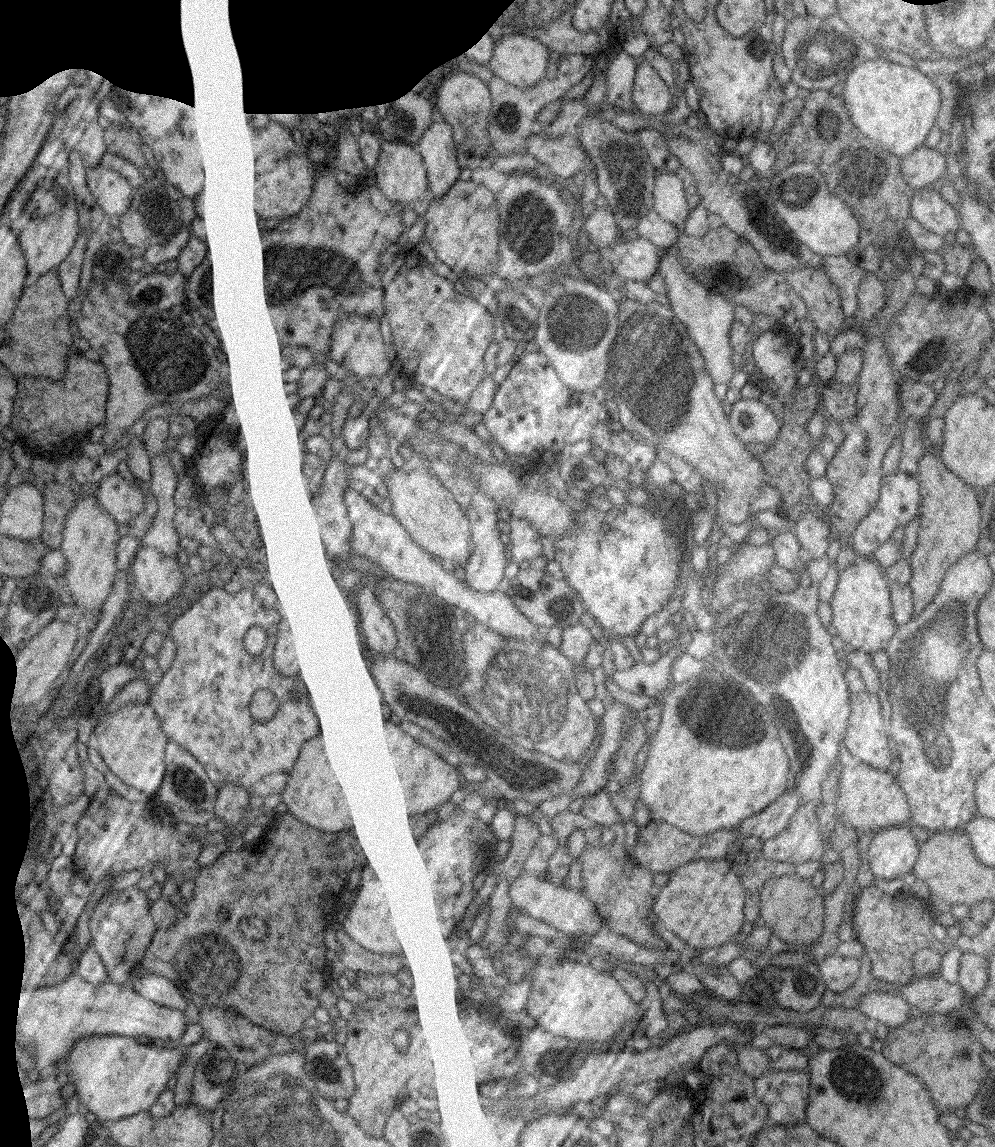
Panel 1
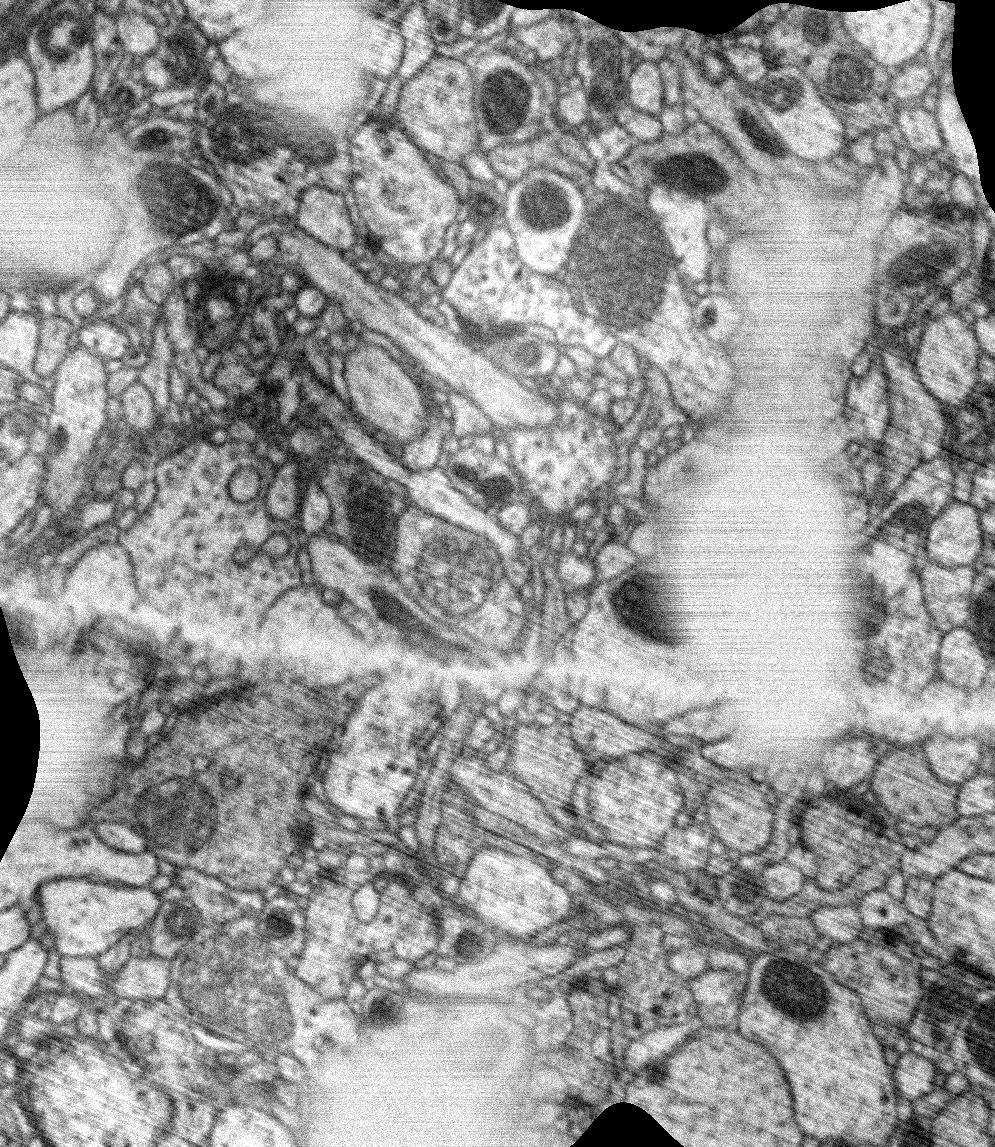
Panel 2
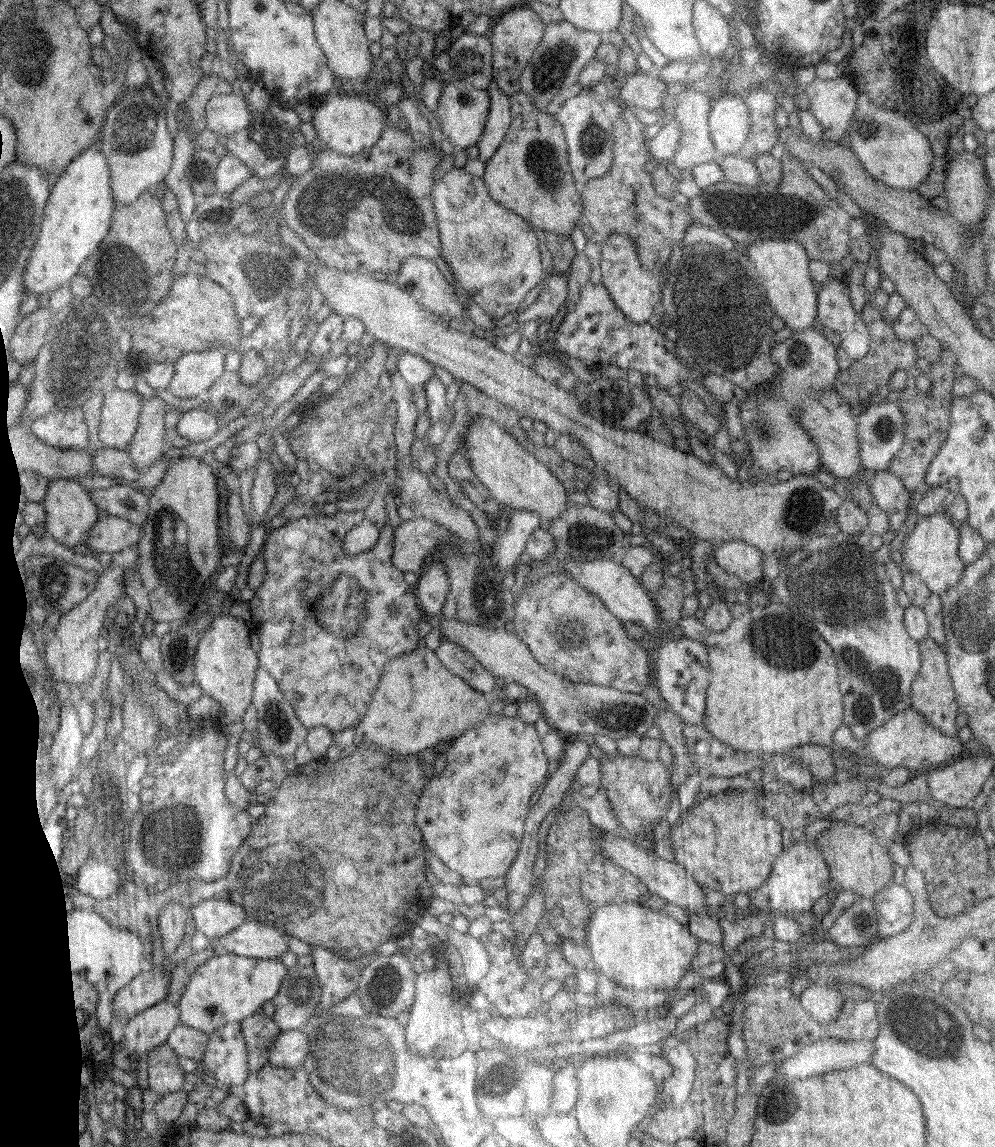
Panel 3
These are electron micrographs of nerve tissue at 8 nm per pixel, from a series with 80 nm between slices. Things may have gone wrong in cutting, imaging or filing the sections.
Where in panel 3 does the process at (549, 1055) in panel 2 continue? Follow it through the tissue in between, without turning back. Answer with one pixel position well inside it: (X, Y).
(706, 1116)

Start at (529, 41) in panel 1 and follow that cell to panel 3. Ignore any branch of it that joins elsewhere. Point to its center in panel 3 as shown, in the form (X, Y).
(588, 2)

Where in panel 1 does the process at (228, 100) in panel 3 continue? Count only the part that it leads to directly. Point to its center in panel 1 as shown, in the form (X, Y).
(113, 192)

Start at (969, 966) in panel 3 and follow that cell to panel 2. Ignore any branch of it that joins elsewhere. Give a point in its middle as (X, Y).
(841, 924)

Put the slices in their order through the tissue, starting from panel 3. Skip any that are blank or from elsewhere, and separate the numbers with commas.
3, 2, 1

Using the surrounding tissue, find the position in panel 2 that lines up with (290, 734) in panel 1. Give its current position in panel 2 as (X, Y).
(266, 584)

